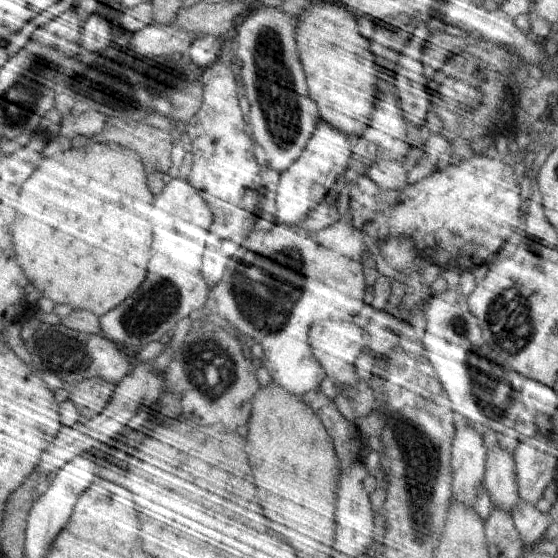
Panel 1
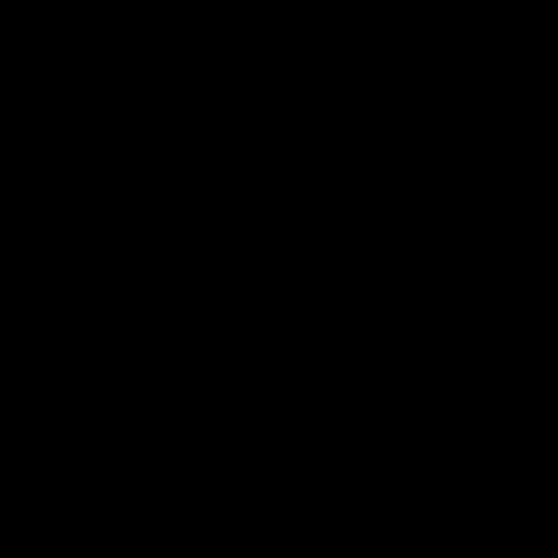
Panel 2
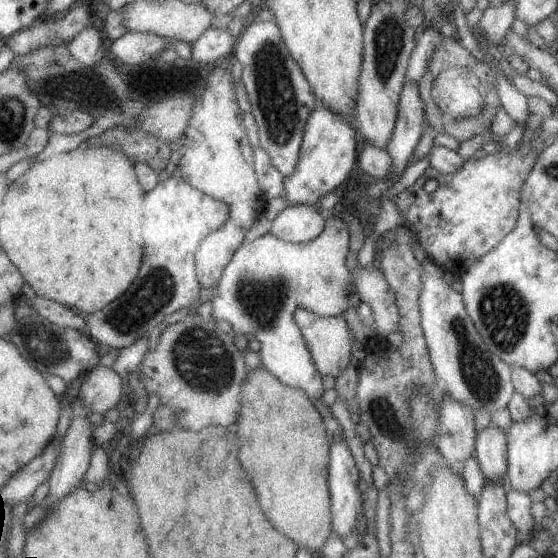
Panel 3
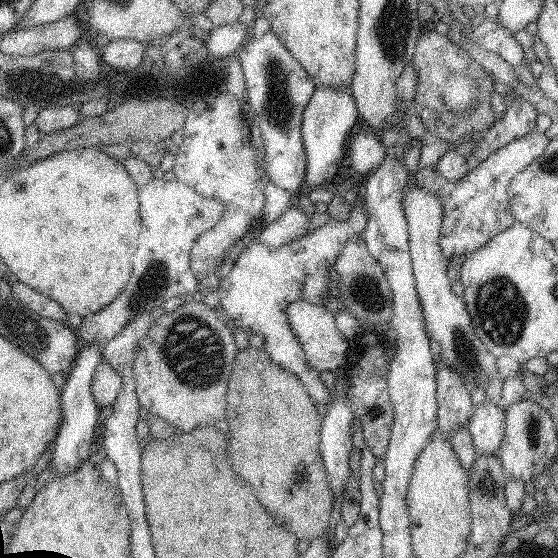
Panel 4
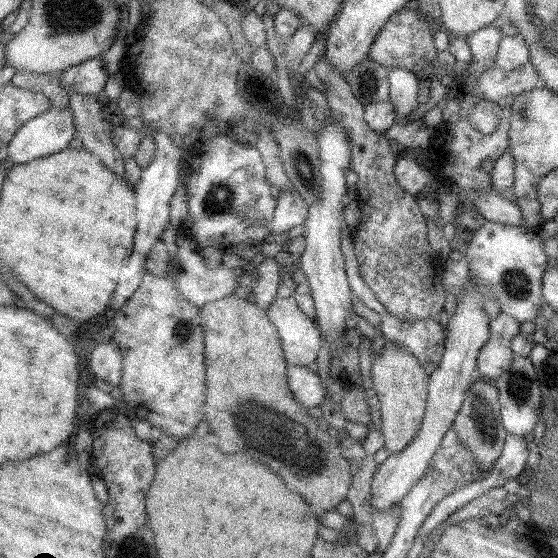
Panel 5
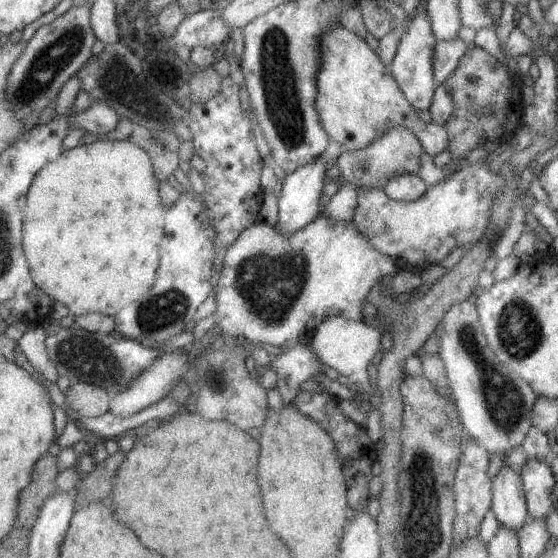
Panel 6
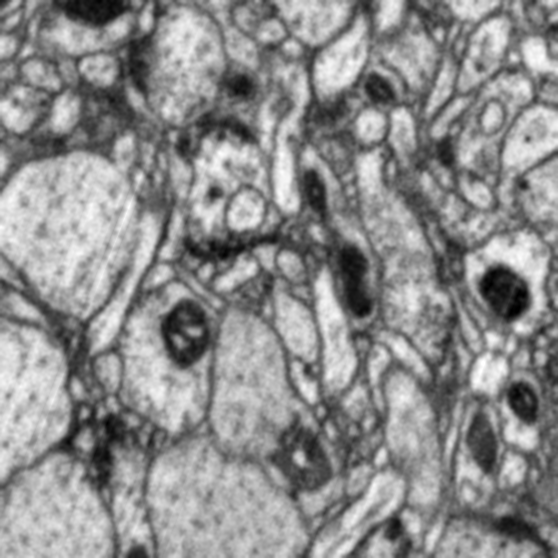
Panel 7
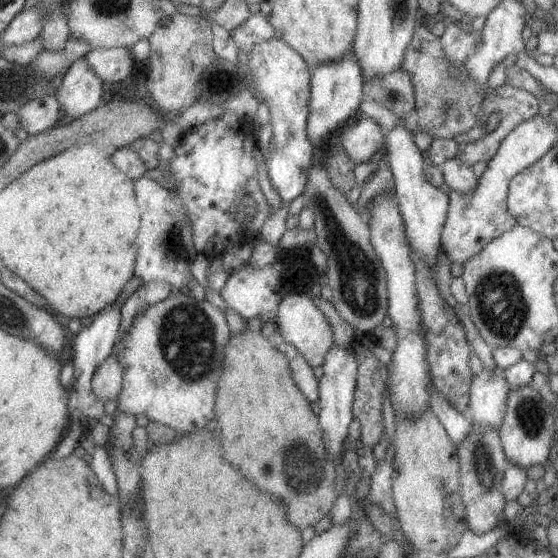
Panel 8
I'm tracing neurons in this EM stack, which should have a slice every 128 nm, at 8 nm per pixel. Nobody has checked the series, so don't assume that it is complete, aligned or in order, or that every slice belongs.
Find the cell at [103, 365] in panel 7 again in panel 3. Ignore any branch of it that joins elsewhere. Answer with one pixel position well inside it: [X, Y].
[104, 389]

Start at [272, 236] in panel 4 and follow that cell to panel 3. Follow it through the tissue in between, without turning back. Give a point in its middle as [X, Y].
[299, 224]

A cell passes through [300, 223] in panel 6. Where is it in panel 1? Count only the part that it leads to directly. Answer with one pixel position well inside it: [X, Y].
[304, 186]

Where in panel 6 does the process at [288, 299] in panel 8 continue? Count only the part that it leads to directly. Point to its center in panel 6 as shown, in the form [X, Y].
[349, 346]

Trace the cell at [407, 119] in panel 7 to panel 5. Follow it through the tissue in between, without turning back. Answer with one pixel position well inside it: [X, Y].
[405, 86]

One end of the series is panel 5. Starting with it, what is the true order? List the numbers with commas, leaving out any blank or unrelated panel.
5, 7, 8, 4, 3, 1, 6

